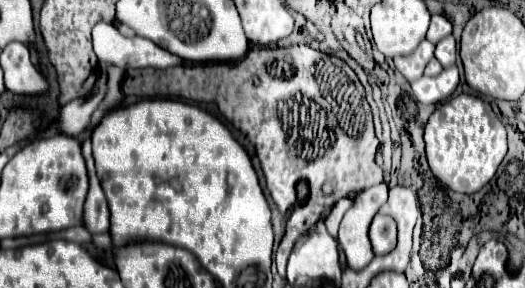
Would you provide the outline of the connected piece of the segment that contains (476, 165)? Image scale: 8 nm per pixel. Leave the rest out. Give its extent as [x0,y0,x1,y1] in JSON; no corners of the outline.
[424,95,506,193]

